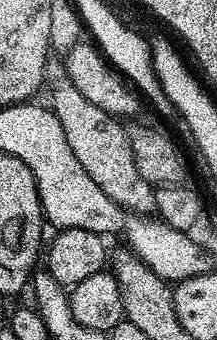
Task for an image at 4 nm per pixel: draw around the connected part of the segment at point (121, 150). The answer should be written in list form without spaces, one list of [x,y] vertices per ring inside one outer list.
[[[51,56],[46,59],[45,81],[48,90],[50,86],[48,105],[60,120],[64,136],[68,136],[68,148],[72,148],[76,160],[80,160],[80,168],[84,168],[84,172],[88,172],[88,176],[96,180],[96,185],[104,192],[104,196],[111,198],[117,206],[123,206],[125,210],[135,214],[153,215],[155,187],[140,176],[127,127],[115,115],[104,112],[104,108],[96,108],[96,104],[90,103],[76,89],[61,57]]]

